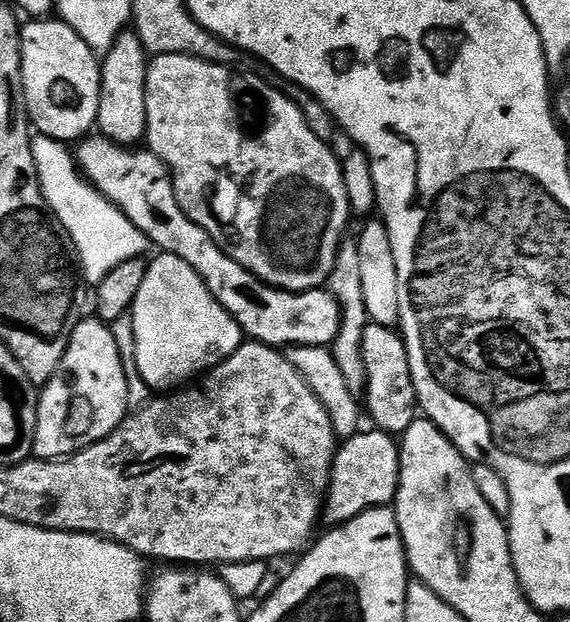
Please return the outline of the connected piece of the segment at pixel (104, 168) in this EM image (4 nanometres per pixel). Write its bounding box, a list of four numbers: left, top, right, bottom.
[75,137,341,349]

